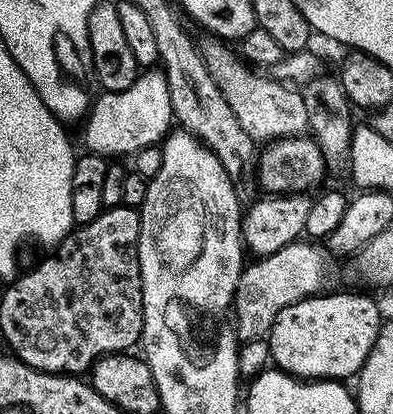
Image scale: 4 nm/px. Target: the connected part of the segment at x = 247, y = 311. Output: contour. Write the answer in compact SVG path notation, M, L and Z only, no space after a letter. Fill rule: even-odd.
M298 241L270 255L254 258L254 263L242 270L237 292L233 295L231 311L234 316L237 314L235 330L238 340L266 338L275 317L279 317L287 305L322 294L329 279L329 259L330 252L313 241Z

